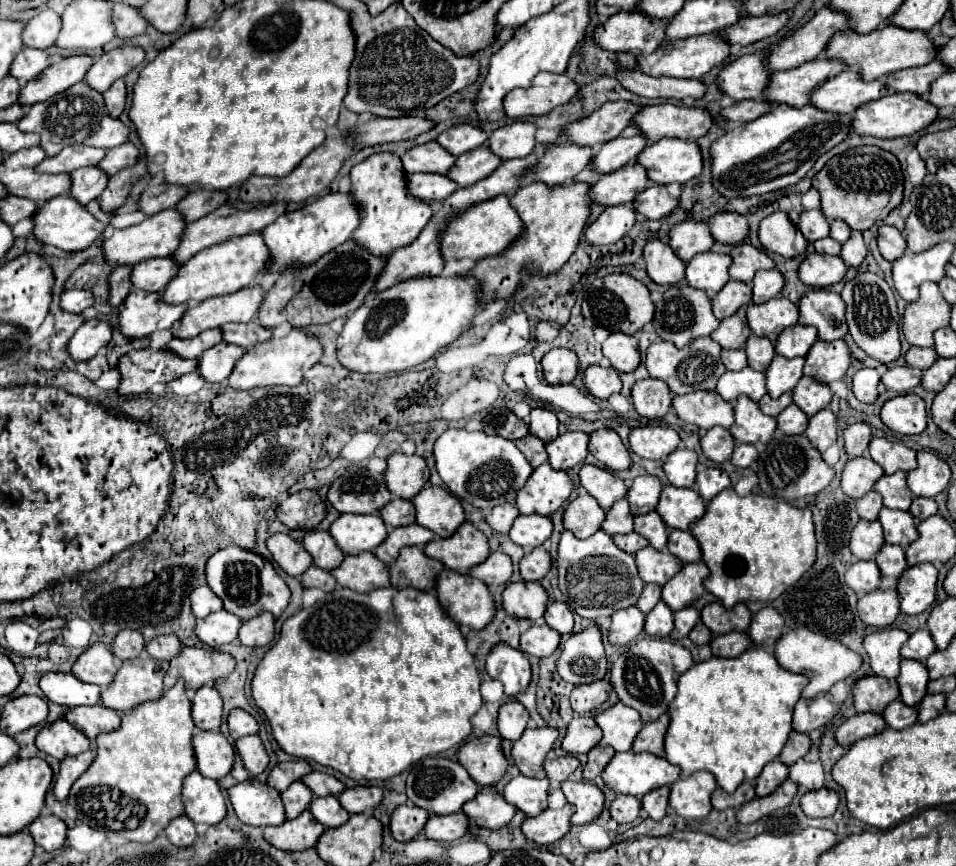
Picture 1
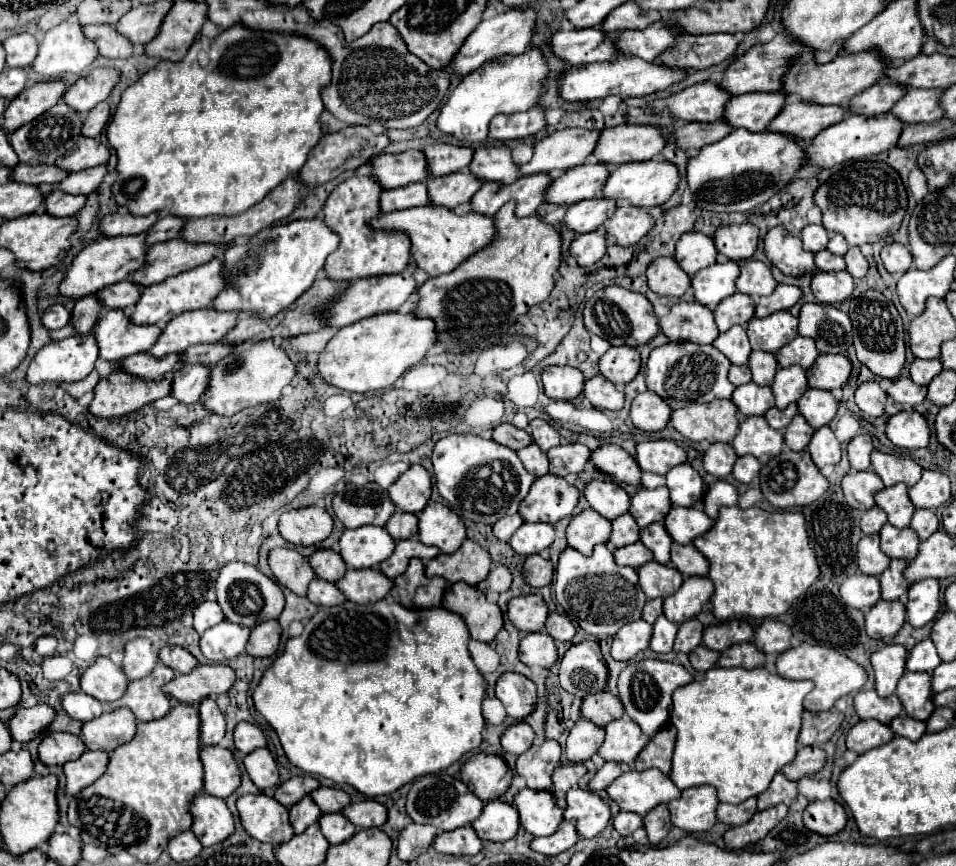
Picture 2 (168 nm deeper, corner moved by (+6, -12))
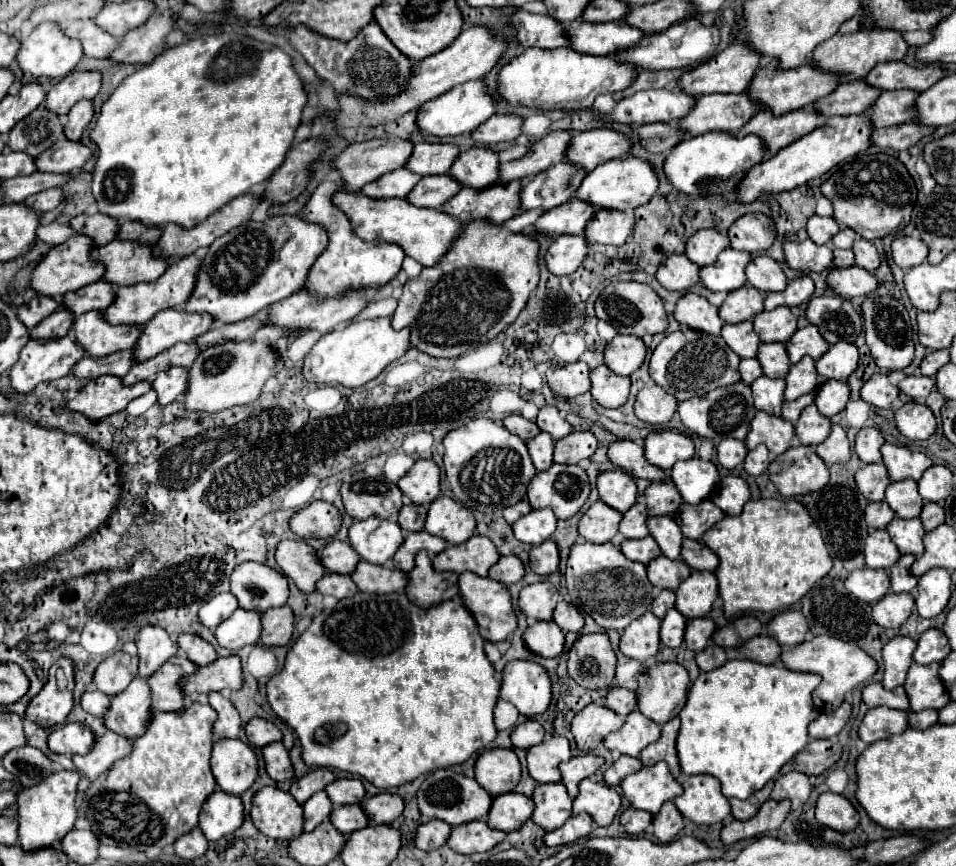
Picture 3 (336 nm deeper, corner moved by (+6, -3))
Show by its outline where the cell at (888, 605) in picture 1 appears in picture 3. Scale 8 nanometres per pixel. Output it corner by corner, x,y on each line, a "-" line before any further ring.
886,593
876,605
872,605
872,619
880,627
900,627
914,607
912,593

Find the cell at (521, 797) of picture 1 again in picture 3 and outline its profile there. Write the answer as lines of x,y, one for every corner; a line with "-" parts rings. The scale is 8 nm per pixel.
562,783
538,785
532,793
532,801
536,805
532,821
544,831
562,827
562,823
566,823
566,819
572,815
572,799
568,797

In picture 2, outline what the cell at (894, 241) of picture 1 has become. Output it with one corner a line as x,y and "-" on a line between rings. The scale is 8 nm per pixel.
894,242
882,248
882,262
890,274
904,274
910,270
914,258
910,256
908,246

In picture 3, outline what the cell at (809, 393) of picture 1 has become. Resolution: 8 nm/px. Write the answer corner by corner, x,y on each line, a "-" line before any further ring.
830,379
826,383
822,383
818,389
816,389
816,397
814,397
814,403
818,407
818,411
826,417
832,417
836,413
840,413
844,407
846,407
846,401
850,397
850,389
844,381
836,381
836,379

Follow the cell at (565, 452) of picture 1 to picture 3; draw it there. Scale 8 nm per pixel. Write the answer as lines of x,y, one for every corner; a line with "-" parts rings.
574,431
562,439
556,441
554,445
554,463
566,463
566,465
576,465
582,459
588,459
596,451
596,437
590,431

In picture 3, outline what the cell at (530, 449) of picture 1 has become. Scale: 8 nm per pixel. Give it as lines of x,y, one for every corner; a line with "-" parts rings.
540,433
534,439
526,441
532,463
536,471
546,471
552,465
552,453
554,453
554,439
548,433

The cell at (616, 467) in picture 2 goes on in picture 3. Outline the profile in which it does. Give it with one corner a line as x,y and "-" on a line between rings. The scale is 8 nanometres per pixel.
630,439
610,443
608,459
616,467
622,467
624,471
628,471
632,477
650,479
650,481
662,481
664,479
664,471
650,465
644,459
644,449
640,445
636,445
634,441
630,441

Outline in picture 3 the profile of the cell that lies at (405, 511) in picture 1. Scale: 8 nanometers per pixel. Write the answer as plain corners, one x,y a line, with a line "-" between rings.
406,503
400,509
398,525
402,529
406,529
406,531
422,531
424,529
424,521
426,521
426,507
424,505

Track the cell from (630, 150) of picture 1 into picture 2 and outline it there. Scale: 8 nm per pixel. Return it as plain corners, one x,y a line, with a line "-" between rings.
586,162
586,164
574,166
570,170
566,170
560,178
550,182
550,186
544,192
544,202
560,206
560,204
576,204
586,198
602,198
602,188
604,188
602,184
606,184
606,178
608,178
608,168
604,164

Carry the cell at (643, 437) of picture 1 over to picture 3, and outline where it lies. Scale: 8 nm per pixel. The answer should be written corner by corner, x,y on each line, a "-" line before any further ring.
670,429
650,433
644,443
646,461
660,469
672,469
676,461
688,459
692,455
694,455
692,439

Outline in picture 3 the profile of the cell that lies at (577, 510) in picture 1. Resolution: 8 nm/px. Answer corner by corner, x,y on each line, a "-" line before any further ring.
596,501
578,521
578,535
588,543
610,541
618,533
620,517
622,513
614,511
602,501

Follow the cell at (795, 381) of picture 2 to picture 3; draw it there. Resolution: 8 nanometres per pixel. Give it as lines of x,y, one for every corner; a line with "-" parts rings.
802,357
798,363
794,363
786,375
786,389
784,397
786,401
794,401
800,395
812,393
818,387
818,373
814,369
814,359

